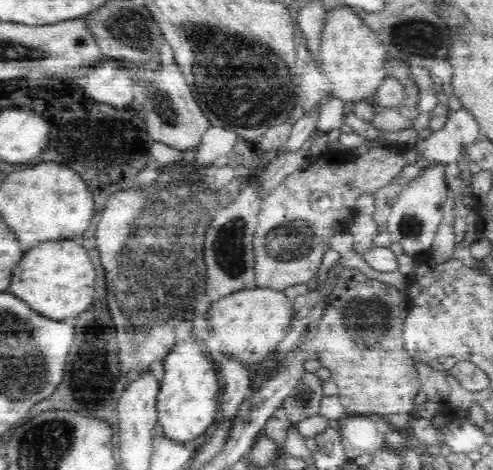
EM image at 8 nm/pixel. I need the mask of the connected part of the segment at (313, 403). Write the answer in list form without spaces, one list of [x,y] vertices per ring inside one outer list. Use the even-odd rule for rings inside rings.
[[[306,371],[300,382],[284,399],[282,409],[292,424],[295,424],[310,416],[318,415],[320,402],[324,397],[320,378],[316,373]]]

